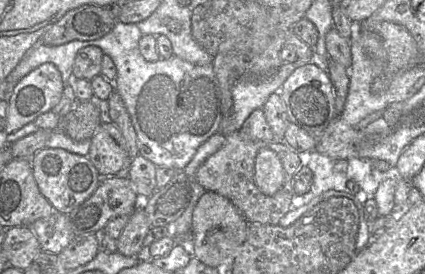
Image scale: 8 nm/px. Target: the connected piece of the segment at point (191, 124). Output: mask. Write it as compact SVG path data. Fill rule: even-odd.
M118 21L107 35L98 40L87 41L87 45L100 48L115 63L117 77L113 84L134 126L139 155L157 167L183 170L198 148L212 135L220 132L225 136L240 131L251 113L262 109L268 98L279 92L287 78L297 68L307 64L298 59L283 64L271 77L242 77L232 89L233 114L228 119L223 119L221 93L213 64L195 65L175 55L149 62L139 49L142 36L136 24Z

